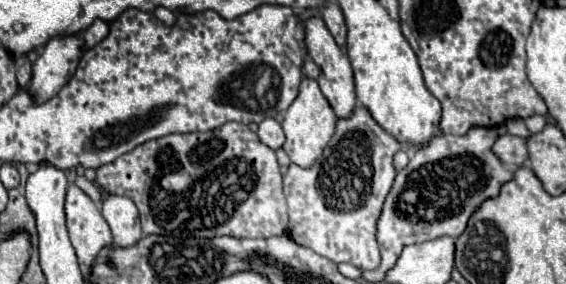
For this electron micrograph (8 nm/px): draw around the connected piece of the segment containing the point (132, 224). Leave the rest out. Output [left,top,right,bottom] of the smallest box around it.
[102,195,142,247]

